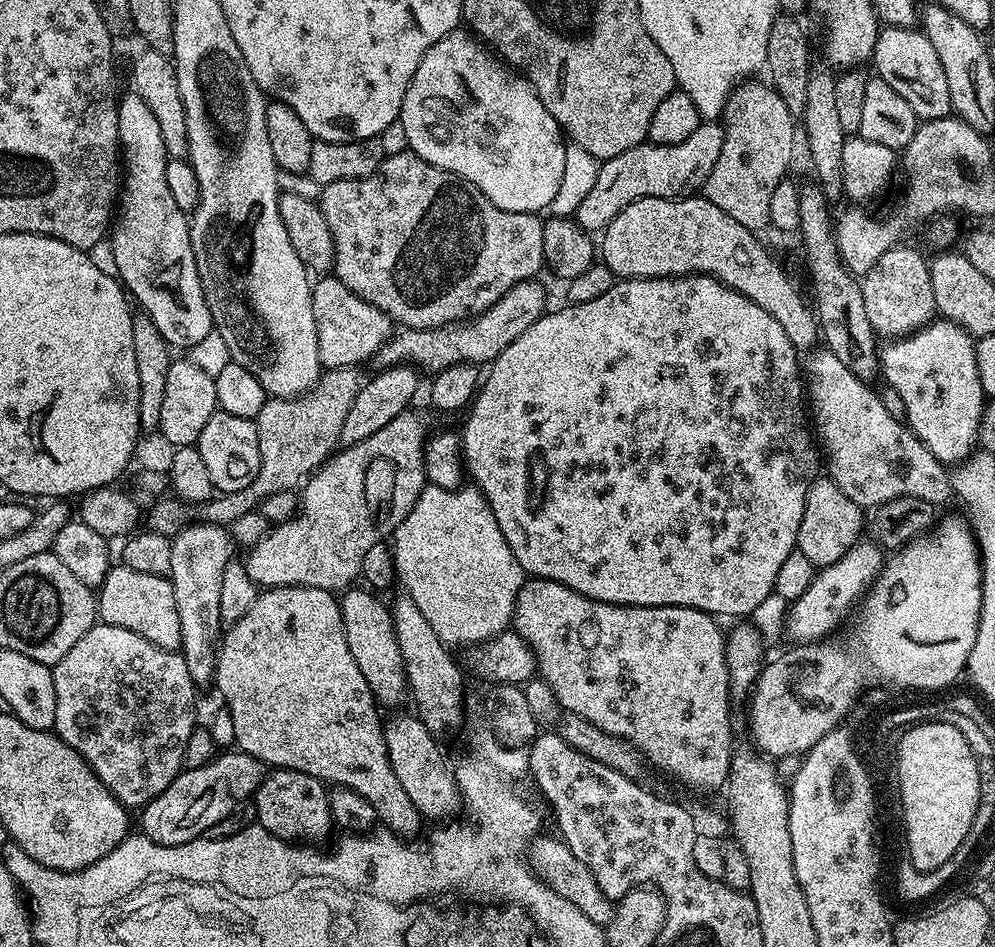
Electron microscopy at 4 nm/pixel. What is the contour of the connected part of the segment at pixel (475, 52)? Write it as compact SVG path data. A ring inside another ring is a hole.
M463 31L451 32L438 42L434 42L434 46L430 46L430 50L426 50L422 62L418 62L418 70L414 70L414 78L410 78L410 86L406 86L406 98L402 98L399 121L406 130L408 148L418 158L430 162L430 166L438 166L442 170L470 182L478 190L482 190L482 194L486 194L486 198L490 198L490 202L494 202L494 206L498 206L502 210L543 213L543 208L544 211L551 209L554 194L558 194L558 186L562 183L562 170L566 166L566 137L561 132L558 122L554 122L554 114L550 114L550 110L546 110L546 106L542 106L542 98L538 98L538 94L532 88L532 83L493 55L475 35Z

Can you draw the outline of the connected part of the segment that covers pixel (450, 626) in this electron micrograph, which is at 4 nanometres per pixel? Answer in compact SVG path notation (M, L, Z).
M425 486L410 514L396 527L395 540L399 583L404 583L403 591L414 600L418 610L422 610L426 622L434 626L434 634L438 634L443 644L480 646L488 640L488 634L499 636L511 625L514 602L526 574L522 566L518 566L518 558L514 558L514 550L506 546L498 518L494 518L494 510L490 510L488 499L479 488L464 486L459 490L442 490Z

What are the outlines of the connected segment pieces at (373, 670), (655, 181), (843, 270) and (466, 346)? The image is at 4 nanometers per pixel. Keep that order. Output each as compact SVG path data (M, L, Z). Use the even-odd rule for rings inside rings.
M352 586L339 597L342 622L346 630L346 646L350 646L354 663L358 670L362 670L362 678L366 678L366 686L370 686L377 701L381 705L396 704L403 696L405 699L408 679L404 673L402 650L398 650L398 638L394 638L389 605L383 604L376 596L379 595L367 587Z
M702 122L686 142L677 142L674 146L645 142L626 150L626 154L618 154L618 158L603 161L594 187L582 198L582 206L578 206L575 222L586 233L595 234L607 228L619 212L638 198L674 200L699 193L706 178L710 178L710 170L714 170L714 162L718 162L718 154L722 154L723 141L723 123Z
M805 183L800 190L798 239L804 243L804 256L808 259L808 276L812 279L812 292L816 295L814 311L820 322L822 344L834 354L834 358L845 364L846 370L862 381L872 382L875 376L877 379L881 375L878 337L866 315L861 281L849 272L847 263L840 257L834 231L834 212L828 209L830 201L815 183L812 184Z
M536 278L518 282L518 286L506 290L490 310L467 322L447 324L441 328L400 328L393 331L392 337L376 353L375 363L378 362L380 368L409 364L424 374L435 374L455 364L487 366L502 354L502 350L506 350L506 346L510 346L510 342L514 342L514 338L518 338L518 334L530 330L536 319L544 315L548 296L540 282Z

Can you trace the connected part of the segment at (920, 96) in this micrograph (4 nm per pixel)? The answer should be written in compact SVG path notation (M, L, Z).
M881 27L876 45L872 51L871 67L876 67L875 75L891 86L897 94L902 94L910 102L910 110L921 121L937 120L952 112L949 83L945 71L934 50L930 38L916 28Z

